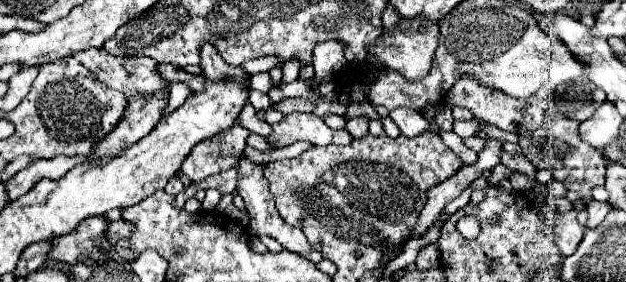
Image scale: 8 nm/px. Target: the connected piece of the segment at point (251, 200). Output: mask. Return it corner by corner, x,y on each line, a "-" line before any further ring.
242,155
242,159
240,159
238,167
240,167
240,173
238,173
238,187
236,187
236,189
238,189
238,193
242,195
242,199
244,199
244,203
246,203
246,211
248,211
248,215
250,215
250,233
252,233
252,235
270,235
270,237
274,237
276,241
280,241
284,249
294,251
294,253
298,253
300,257
304,257
304,259
308,259
308,261
312,261
312,263
318,263
318,261
322,259
322,255
318,255
318,251
314,251
314,249
310,247
310,243
306,243
306,237
304,237
302,229
290,227
290,225
278,215
276,205
274,205
274,197
270,195
270,189
268,189
268,183
266,183
264,175
262,175
262,169
260,169
258,165
254,165
252,161
248,161
244,155

